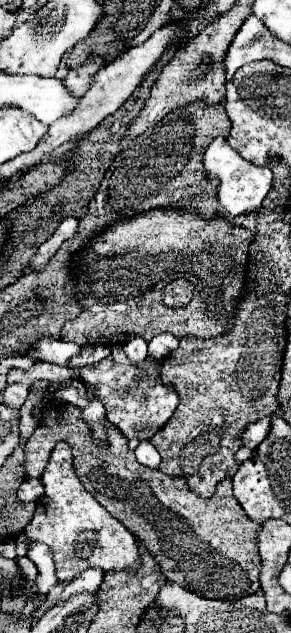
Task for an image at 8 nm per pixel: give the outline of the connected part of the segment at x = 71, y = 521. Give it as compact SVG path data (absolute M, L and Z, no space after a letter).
M59 442L53 452L51 458L41 474L41 482L43 482L43 496L37 500L37 512L31 520L29 526L25 526L25 534L31 540L39 540L45 542L51 550L53 550L53 560L55 560L55 574L57 580L61 584L71 582L77 574L81 574L87 568L101 568L101 570L129 570L135 572L141 566L141 554L139 554L139 546L135 536L117 520L113 518L79 482L77 474L73 472L73 462L71 462L71 448L65 442Z

